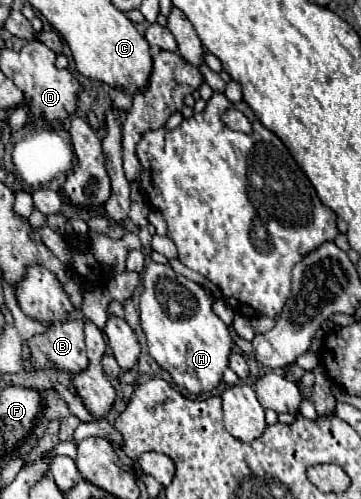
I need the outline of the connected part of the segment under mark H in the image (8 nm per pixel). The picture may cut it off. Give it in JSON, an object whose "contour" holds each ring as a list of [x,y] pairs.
{"contour":[[[150,262],[146,266],[146,270],[142,274],[142,284],[144,284],[144,292],[140,296],[138,310],[140,310],[140,326],[146,334],[150,356],[164,370],[170,372],[172,380],[180,388],[186,388],[192,394],[214,390],[220,384],[222,372],[228,366],[228,354],[232,350],[232,336],[230,336],[228,326],[214,314],[210,292],[204,290],[200,284],[188,280],[186,276],[176,274],[170,266],[156,264],[156,262]]]}

